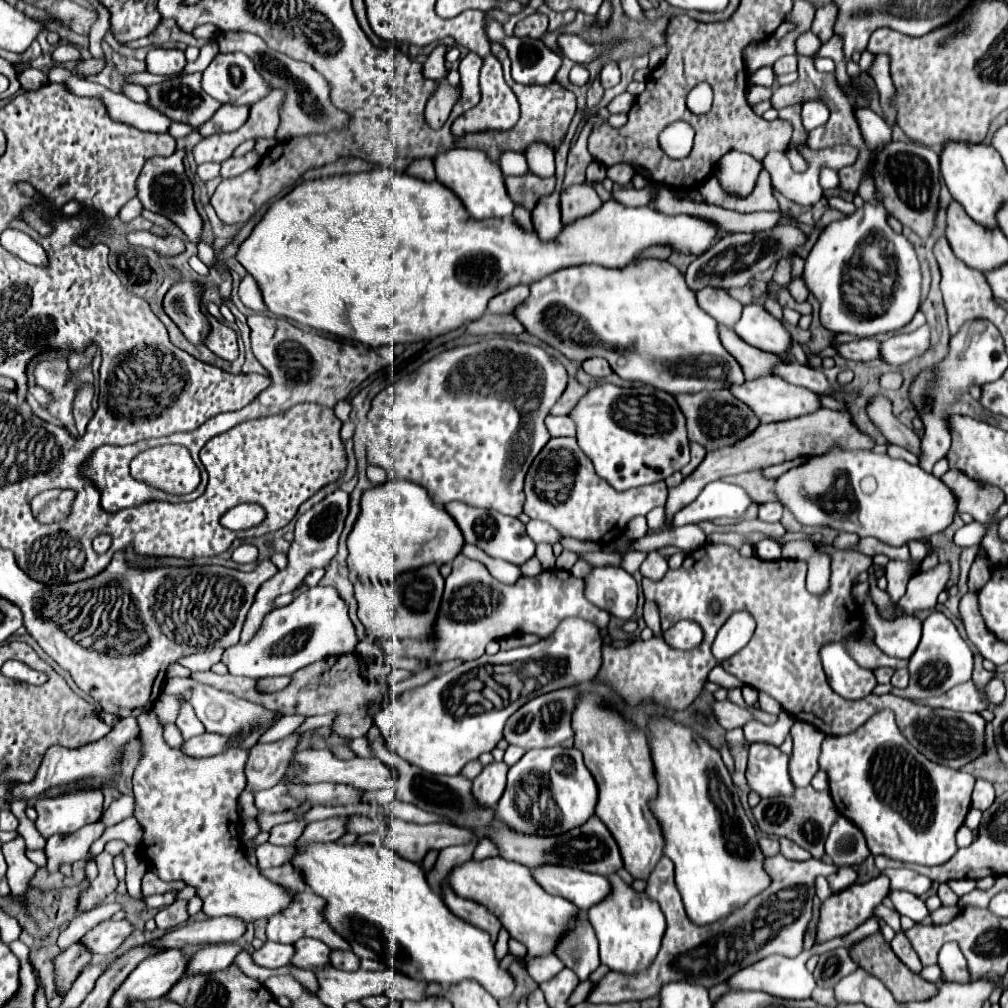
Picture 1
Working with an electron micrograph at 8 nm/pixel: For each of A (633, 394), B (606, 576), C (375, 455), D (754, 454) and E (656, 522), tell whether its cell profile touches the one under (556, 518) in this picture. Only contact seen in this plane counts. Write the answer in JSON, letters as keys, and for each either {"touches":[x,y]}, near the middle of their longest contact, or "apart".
{"A":{"touches":[605,479]},"B":"apart","C":{"touches":[527,472]},"D":{"touches":[666,497]},"E":{"touches":[653,508]}}

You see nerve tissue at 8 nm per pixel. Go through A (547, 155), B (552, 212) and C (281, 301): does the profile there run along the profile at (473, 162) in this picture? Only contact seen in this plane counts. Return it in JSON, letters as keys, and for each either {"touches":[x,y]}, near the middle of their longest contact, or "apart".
{"A":"apart","B":"apart","C":{"touches":[465,206]}}

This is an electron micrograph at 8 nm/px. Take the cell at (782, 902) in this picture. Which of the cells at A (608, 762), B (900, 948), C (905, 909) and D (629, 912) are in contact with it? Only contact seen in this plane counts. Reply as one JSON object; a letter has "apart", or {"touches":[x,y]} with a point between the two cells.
{"A":{"touches":[655,867]},"B":"apart","C":"apart","D":{"touches":[660,941]}}

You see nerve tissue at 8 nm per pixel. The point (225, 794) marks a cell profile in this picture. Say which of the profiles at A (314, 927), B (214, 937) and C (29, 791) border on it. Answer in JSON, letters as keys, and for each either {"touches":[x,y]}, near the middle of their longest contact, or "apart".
{"A":{"touches":[284,909]},"B":{"touches":[230,916]},"C":{"touches":[139,727]}}

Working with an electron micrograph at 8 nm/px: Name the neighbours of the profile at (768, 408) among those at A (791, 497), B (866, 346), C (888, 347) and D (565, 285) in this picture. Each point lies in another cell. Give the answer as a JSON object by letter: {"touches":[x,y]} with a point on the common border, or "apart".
{"A":"apart","B":"apart","C":"apart","D":{"touches":[737,384]}}

